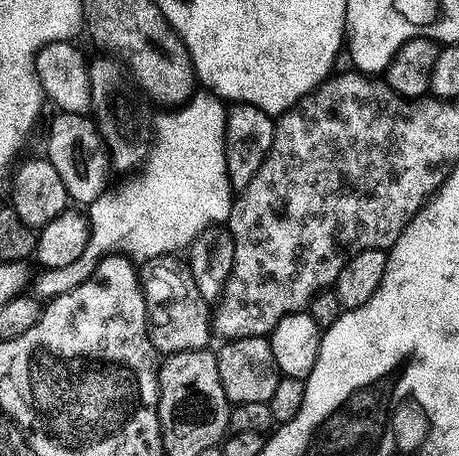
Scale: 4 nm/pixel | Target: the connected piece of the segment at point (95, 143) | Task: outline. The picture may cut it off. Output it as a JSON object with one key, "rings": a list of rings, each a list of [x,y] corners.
{"rings":[[[60,112],[48,128],[48,152],[46,159],[58,170],[62,186],[66,186],[69,201],[80,203],[80,206],[93,204],[109,187],[108,172],[110,161],[100,133],[95,123],[87,115],[79,112]]]}

